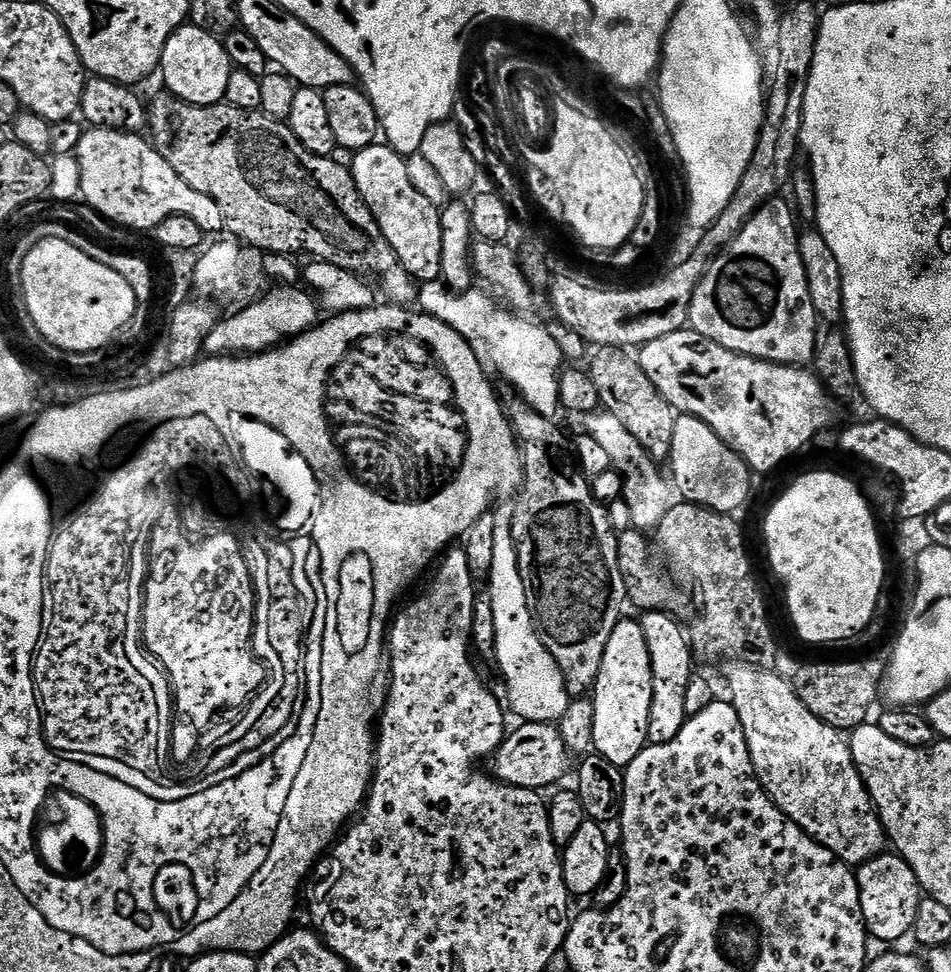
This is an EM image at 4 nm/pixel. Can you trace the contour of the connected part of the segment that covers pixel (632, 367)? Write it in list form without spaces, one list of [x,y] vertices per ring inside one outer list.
[[[609,348],[597,351],[597,356],[592,360],[590,375],[594,386],[600,395],[601,405],[612,411],[611,419],[621,424],[638,443],[646,449],[653,461],[667,457],[672,450],[674,426],[678,415],[675,408],[666,402],[666,398],[646,378],[639,359],[635,355],[619,348]]]

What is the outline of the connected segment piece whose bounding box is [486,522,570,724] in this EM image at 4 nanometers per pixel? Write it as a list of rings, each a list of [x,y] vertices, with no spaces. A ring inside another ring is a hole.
[[[504,522],[497,523],[496,526],[493,564],[489,568],[486,583],[488,596],[492,599],[490,611],[494,641],[496,640],[496,664],[504,675],[505,686],[508,687],[507,707],[512,707],[521,716],[521,721],[530,724],[559,722],[566,714],[570,695],[564,684],[563,672],[543,644],[532,614],[521,614],[518,608],[520,594],[517,588],[523,587],[522,574],[518,566],[516,543],[512,541],[511,527]]]

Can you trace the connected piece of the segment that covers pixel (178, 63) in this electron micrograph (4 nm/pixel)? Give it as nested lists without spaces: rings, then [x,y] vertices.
[[[191,24],[180,25],[164,43],[158,65],[160,75],[171,95],[192,105],[214,105],[224,100],[234,65],[223,41],[210,30]]]

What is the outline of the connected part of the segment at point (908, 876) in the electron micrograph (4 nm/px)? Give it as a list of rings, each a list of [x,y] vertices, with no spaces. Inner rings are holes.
[[[881,854],[855,869],[864,927],[876,940],[900,940],[913,931],[922,899],[922,889],[914,870],[898,854]]]

